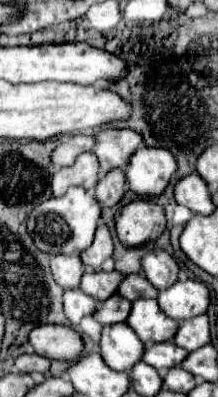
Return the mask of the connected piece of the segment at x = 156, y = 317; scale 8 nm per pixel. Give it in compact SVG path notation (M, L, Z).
M139 298L133 302L127 324L135 330L135 334L143 340L145 346L169 342L179 330L179 322L167 318L159 308L157 300L149 298Z

